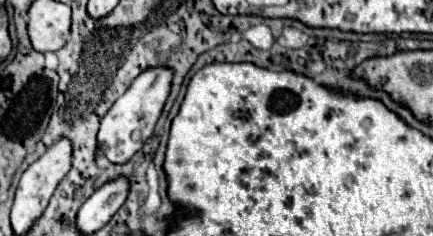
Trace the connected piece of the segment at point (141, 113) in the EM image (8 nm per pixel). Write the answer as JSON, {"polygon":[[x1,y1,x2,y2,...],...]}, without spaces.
{"polygon":[[145,69,127,89,125,95,121,95,113,107,107,111,107,115,101,119,101,127,97,133,97,153,95,157,105,157,109,163,123,165,127,163,143,145,145,139,153,135,153,127,161,115,163,103,169,95,171,85,171,71,169,69]]}

